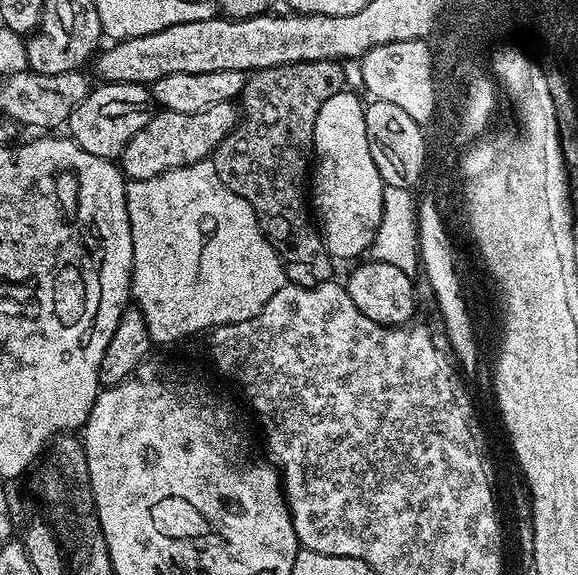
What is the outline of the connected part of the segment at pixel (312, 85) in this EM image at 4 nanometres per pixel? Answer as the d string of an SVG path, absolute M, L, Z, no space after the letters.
M336 60L329 61L296 61L293 65L276 65L270 69L259 69L250 72L245 78L245 86L239 96L239 120L226 137L217 144L217 148L211 154L211 160L221 182L229 188L237 197L241 197L255 211L258 221L261 222L261 232L273 242L278 253L281 254L282 262L286 266L298 265L309 276L308 280L313 283L325 283L330 280L333 273L334 262L329 256L329 250L325 248L325 242L321 240L321 234L314 218L311 216L310 206L307 204L307 178L311 173L311 154L313 153L313 128L315 127L315 115L319 115L319 107L331 99L331 95L342 92L345 81L345 73L340 69Z

